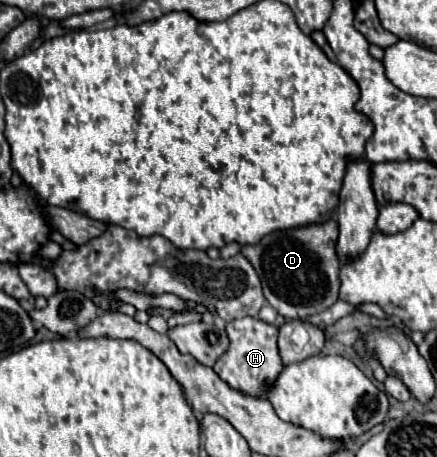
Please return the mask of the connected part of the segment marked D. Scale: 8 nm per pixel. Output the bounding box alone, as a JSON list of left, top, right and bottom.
[242,218,340,318]

